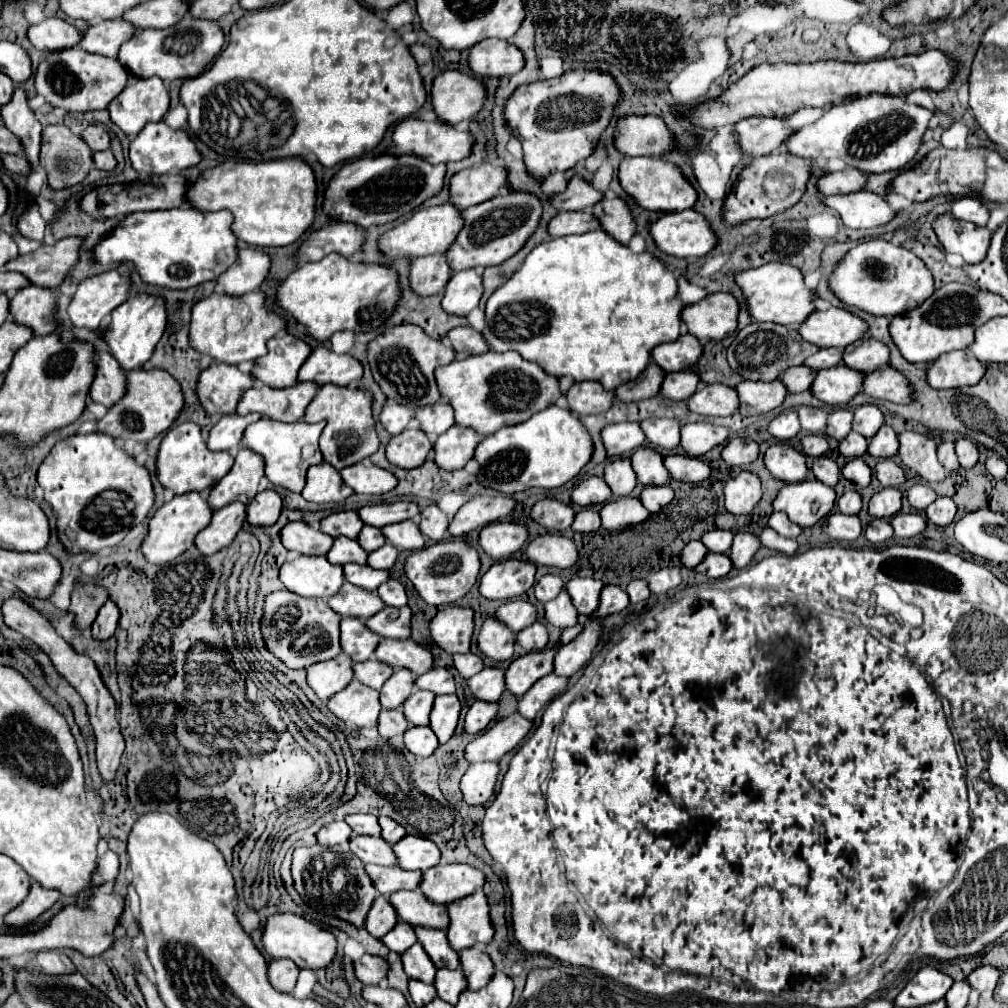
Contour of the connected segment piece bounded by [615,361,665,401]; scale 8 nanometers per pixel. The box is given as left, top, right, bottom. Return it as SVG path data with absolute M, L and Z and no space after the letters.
M651 361L649 367L635 381L619 385L619 389L615 389L615 395L621 401L641 401L647 397L655 397L663 385L663 377L665 371Z

